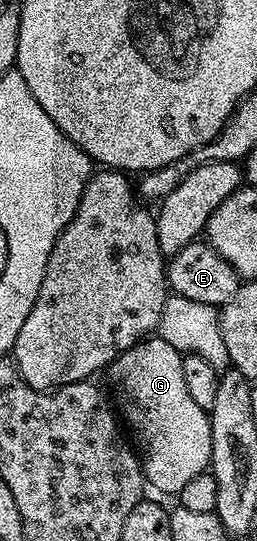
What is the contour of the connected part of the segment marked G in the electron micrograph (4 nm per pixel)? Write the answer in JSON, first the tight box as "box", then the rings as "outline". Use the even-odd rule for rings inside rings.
{"box":[107,337,212,496],"outline":[[[146,337],[140,343],[131,345],[107,368],[107,376],[113,382],[113,391],[117,394],[116,406],[122,420],[129,422],[133,430],[132,442],[139,452],[141,470],[145,473],[146,484],[165,495],[180,496],[183,485],[195,477],[206,474],[212,461],[212,435],[210,412],[204,411],[187,390],[183,381],[183,355],[167,341],[159,337]]]}

